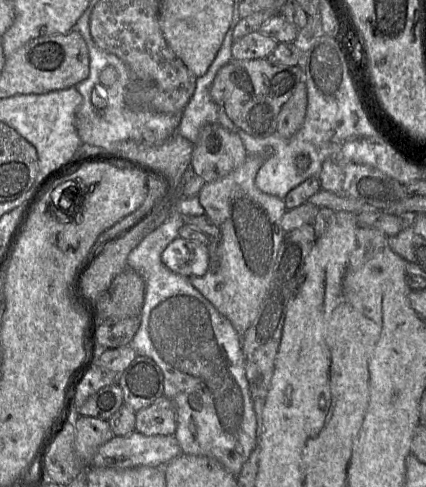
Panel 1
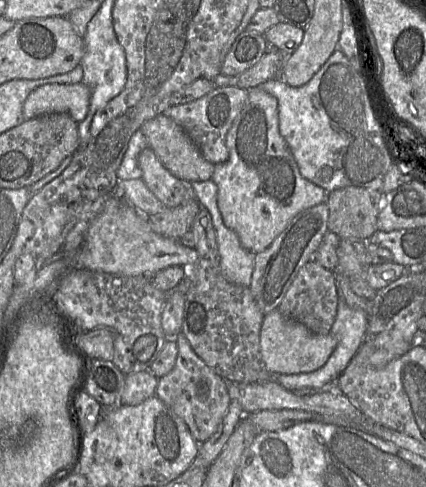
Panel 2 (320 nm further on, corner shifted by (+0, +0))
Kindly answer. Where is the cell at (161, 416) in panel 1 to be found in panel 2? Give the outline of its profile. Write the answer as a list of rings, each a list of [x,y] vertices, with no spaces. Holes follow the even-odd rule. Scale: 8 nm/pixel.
[[[181,332],[174,338],[178,345],[175,366],[167,375],[159,378],[155,396],[184,420],[192,437],[197,443],[203,443],[216,432],[228,411],[231,399],[227,391],[227,382],[204,363],[193,351],[188,340]]]

